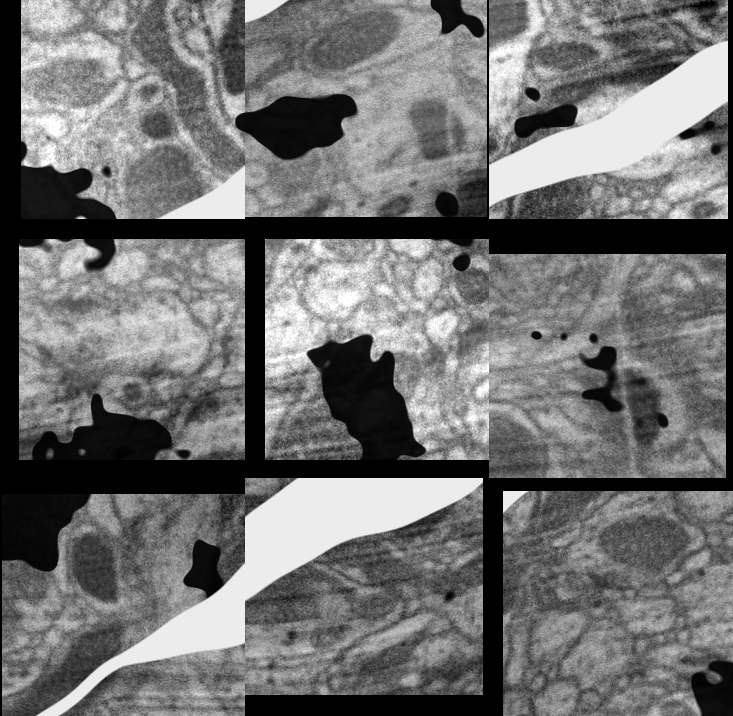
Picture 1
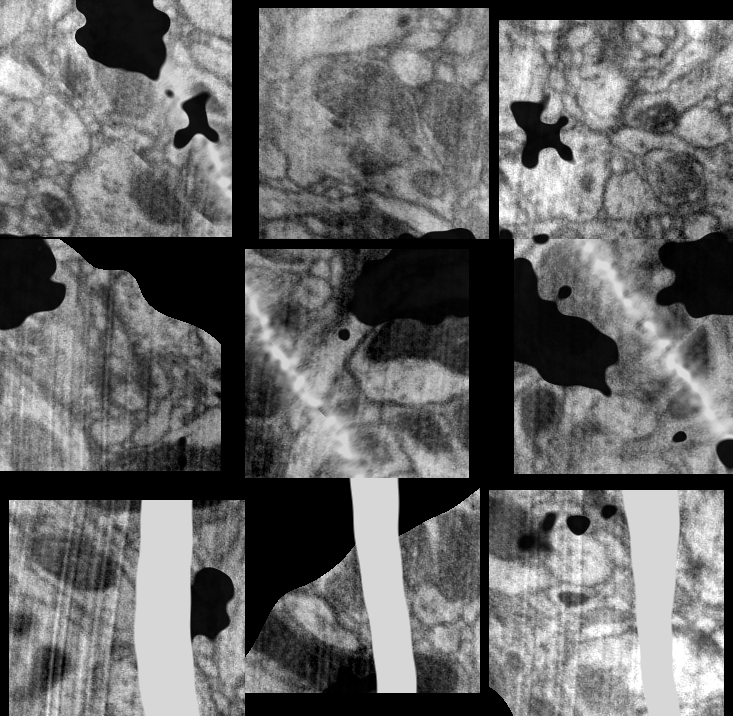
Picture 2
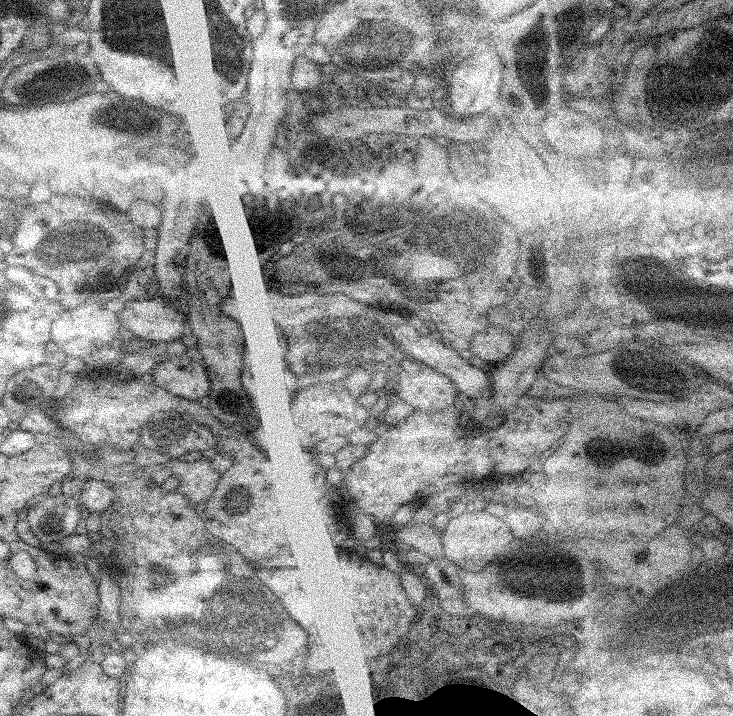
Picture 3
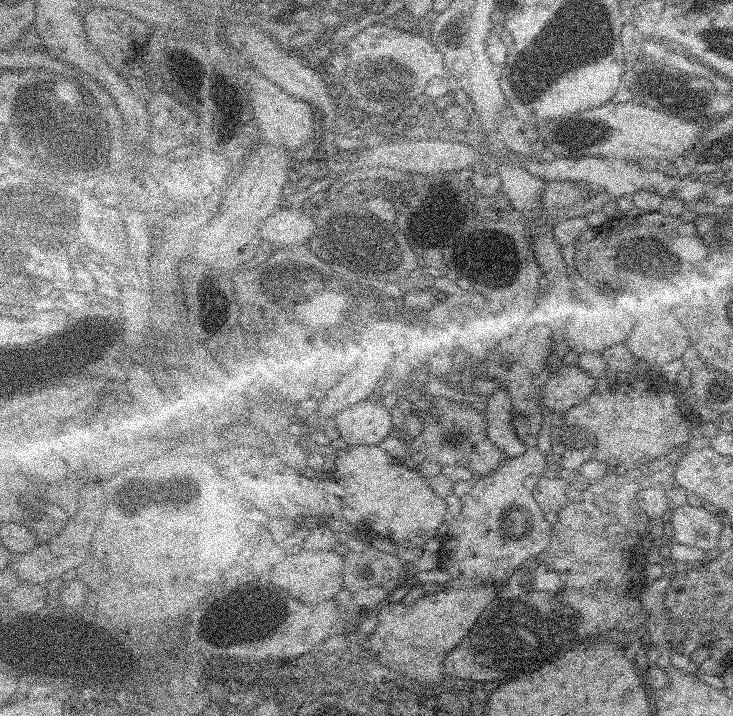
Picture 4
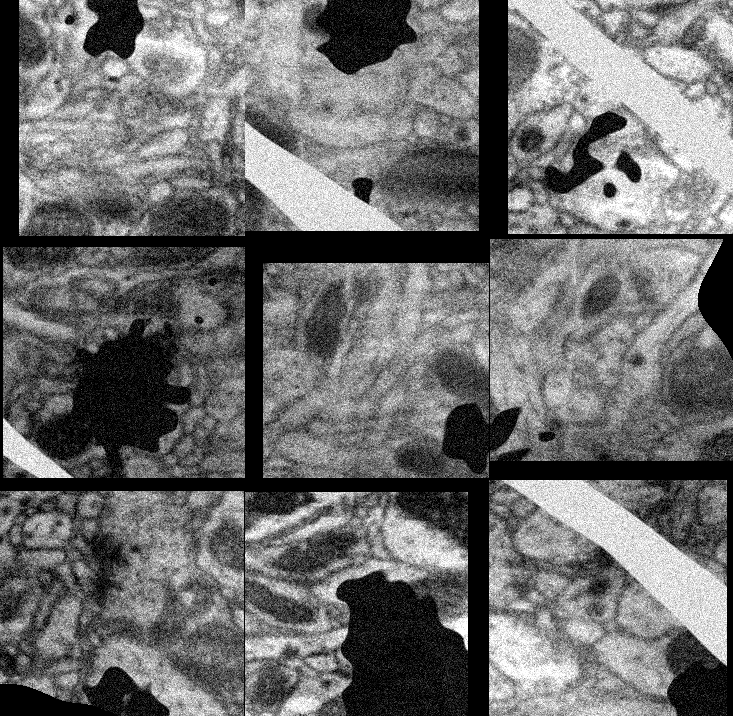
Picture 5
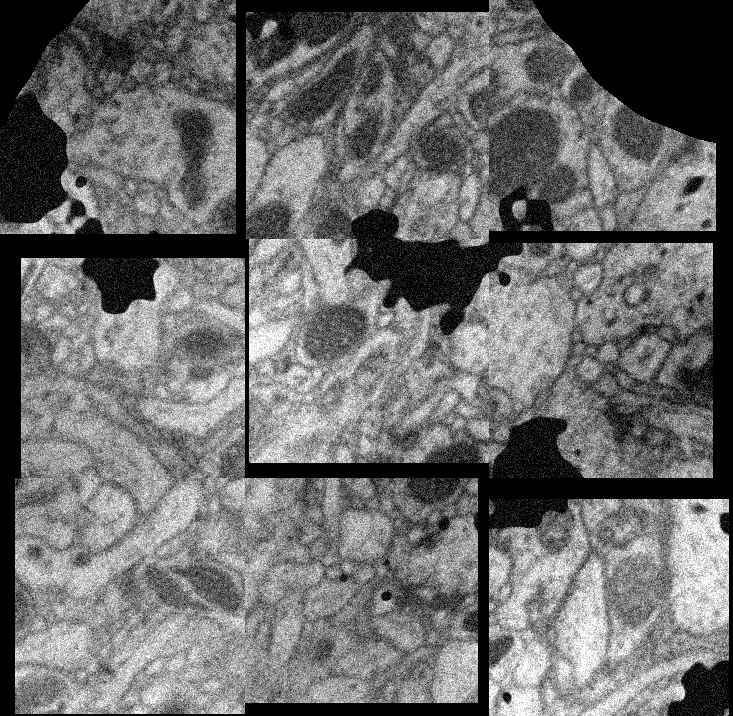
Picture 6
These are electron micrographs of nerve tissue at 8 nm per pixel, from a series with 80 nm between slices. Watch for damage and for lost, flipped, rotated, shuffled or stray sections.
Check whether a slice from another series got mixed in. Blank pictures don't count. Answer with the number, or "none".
none

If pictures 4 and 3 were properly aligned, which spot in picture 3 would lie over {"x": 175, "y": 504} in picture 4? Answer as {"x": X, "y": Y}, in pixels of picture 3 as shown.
{"x": 607, "y": 455}

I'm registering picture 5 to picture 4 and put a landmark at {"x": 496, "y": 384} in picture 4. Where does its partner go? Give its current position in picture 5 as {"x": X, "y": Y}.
{"x": 32, "y": 379}

